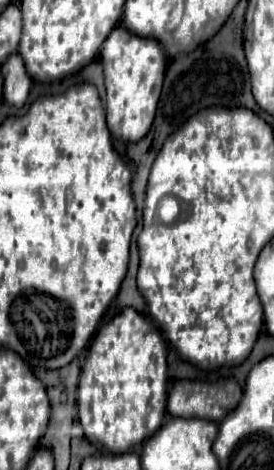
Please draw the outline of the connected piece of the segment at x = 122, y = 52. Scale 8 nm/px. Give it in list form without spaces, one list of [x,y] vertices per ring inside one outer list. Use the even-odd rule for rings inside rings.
[[[116,26],[102,44],[102,66],[106,80],[106,120],[108,130],[128,142],[138,142],[152,126],[162,80],[166,74],[166,54],[158,40],[134,36],[126,28]]]

